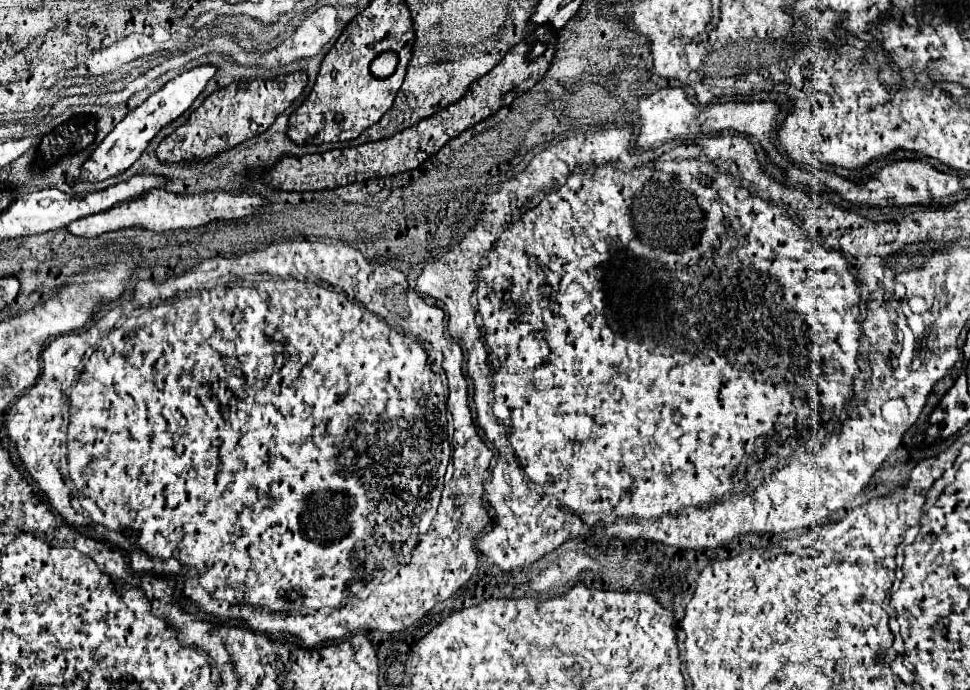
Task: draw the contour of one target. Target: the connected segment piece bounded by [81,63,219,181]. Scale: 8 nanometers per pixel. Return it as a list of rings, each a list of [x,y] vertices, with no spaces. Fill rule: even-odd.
[[[205,63],[205,65],[197,65],[181,75],[177,75],[175,79],[167,81],[157,93],[153,93],[145,103],[141,103],[139,107],[131,109],[121,123],[117,123],[117,127],[101,141],[101,145],[93,151],[91,159],[83,165],[81,169],[81,179],[89,179],[89,181],[103,181],[111,175],[117,175],[121,171],[125,171],[127,167],[131,167],[139,155],[145,151],[147,143],[157,135],[157,131],[175,121],[183,111],[187,111],[193,101],[197,99],[197,95],[205,89],[207,81],[217,73],[219,69],[213,63]]]

